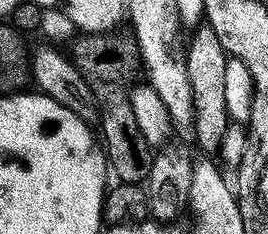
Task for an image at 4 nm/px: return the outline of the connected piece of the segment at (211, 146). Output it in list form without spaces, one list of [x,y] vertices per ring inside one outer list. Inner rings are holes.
[[[208,23],[198,24],[190,33],[193,34],[189,37],[189,50],[186,51],[185,57],[183,53],[183,64],[187,79],[191,83],[191,95],[193,96],[193,127],[191,133],[192,136],[197,136],[198,143],[207,152],[216,154],[225,139],[226,131],[231,128],[231,118],[225,109],[224,101],[224,67],[227,54],[224,47],[219,43],[219,35],[215,35],[215,31]]]

